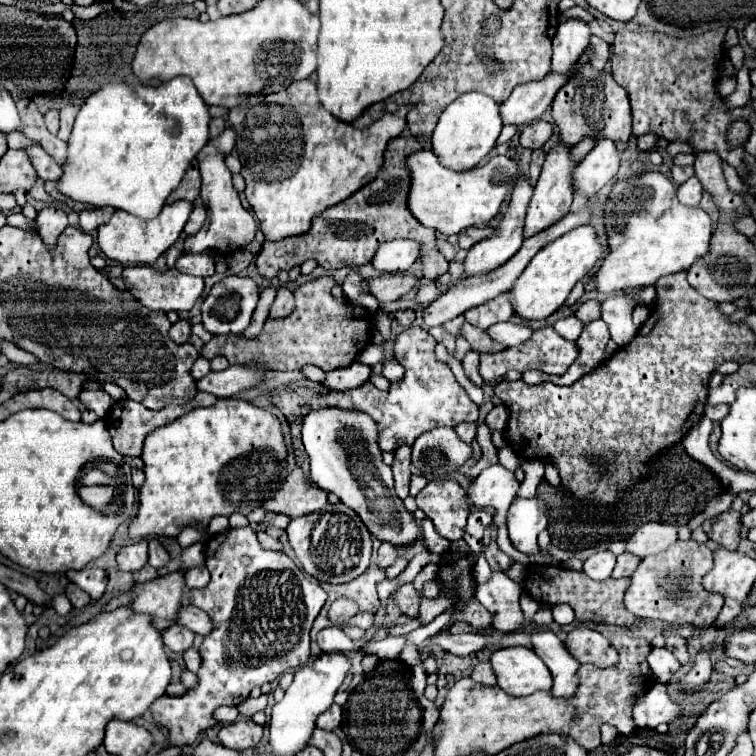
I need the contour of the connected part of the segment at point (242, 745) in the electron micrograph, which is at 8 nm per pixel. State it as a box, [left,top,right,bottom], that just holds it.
[218,718,262,750]

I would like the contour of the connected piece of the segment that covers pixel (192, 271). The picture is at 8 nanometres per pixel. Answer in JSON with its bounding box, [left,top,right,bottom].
[176,252,214,276]

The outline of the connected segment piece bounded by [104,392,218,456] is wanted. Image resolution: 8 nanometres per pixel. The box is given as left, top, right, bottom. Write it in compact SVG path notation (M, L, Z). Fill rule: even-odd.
M198 392L198 396L196 396L194 400L190 400L188 404L184 404L184 406L166 406L166 408L154 412L154 410L144 408L140 402L134 402L134 400L130 400L130 398L124 398L124 400L114 402L114 406L112 406L110 412L106 414L106 420L104 420L104 422L106 422L106 428L108 428L110 436L112 436L114 448L116 448L120 454L140 456L140 454L142 454L142 446L144 446L144 438L146 438L150 432L154 432L156 428L162 428L162 426L174 422L176 418L188 414L190 410L204 408L204 406L212 406L212 404L216 404L216 400L218 400L218 398L212 396L212 394Z

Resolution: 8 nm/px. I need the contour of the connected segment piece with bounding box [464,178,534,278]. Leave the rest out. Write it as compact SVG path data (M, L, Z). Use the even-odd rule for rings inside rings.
M520 178L516 180L516 188L512 190L512 200L510 200L510 206L508 210L504 212L502 220L496 224L496 228L500 228L500 232L496 232L496 236L488 238L488 240L480 240L480 244L474 244L470 250L468 250L468 256L464 260L464 266L466 266L466 272L464 272L464 278L466 276L474 276L478 272L490 272L498 266L502 266L504 262L508 262L522 246L522 228L524 228L524 218L526 218L526 208L528 208L528 202L532 198L532 184L528 178Z

